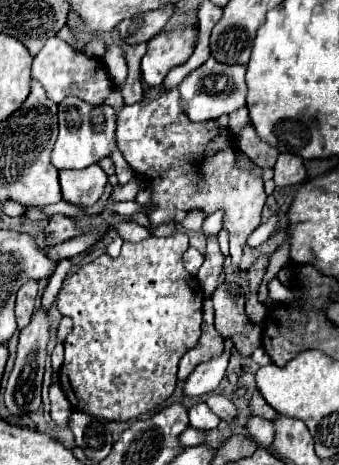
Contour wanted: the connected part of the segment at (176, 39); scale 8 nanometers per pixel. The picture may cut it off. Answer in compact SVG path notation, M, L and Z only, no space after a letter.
M186 24L172 32L164 32L154 36L148 42L148 50L141 59L140 70L144 82L148 86L160 86L164 76L170 72L170 68L184 64L196 44L198 32Z

